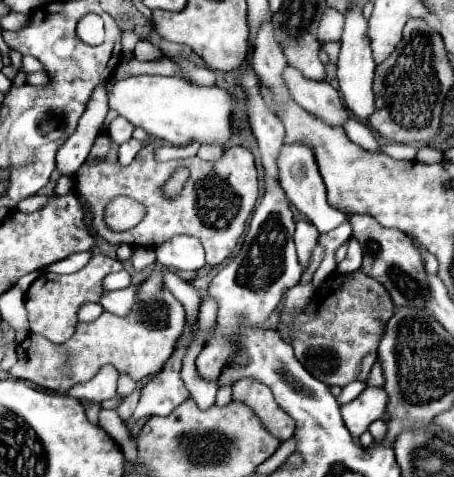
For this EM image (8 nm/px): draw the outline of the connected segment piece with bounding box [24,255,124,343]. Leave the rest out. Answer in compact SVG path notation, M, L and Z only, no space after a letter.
M94 255L86 267L70 275L56 275L56 273L42 273L26 293L26 311L30 319L32 333L46 337L52 343L66 343L76 331L76 313L84 303L98 303L104 287L102 279L110 273L122 271L124 265L118 259L110 259L106 255Z

